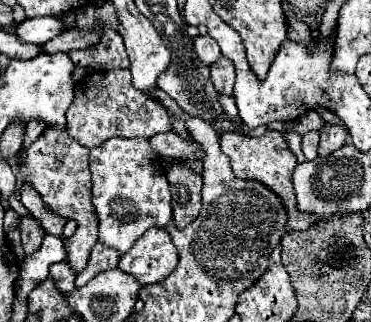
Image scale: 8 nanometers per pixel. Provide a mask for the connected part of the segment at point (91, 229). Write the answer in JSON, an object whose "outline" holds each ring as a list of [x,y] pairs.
{"outline":[[[46,129],[28,149],[26,149],[26,163],[20,167],[24,181],[30,181],[34,189],[42,195],[44,203],[54,209],[56,215],[64,215],[78,223],[78,229],[72,237],[64,239],[66,247],[66,263],[76,271],[82,273],[86,261],[90,257],[92,247],[98,241],[98,221],[94,217],[94,209],[90,203],[90,169],[88,169],[88,149],[82,147],[78,141],[68,137],[66,129]]]}

